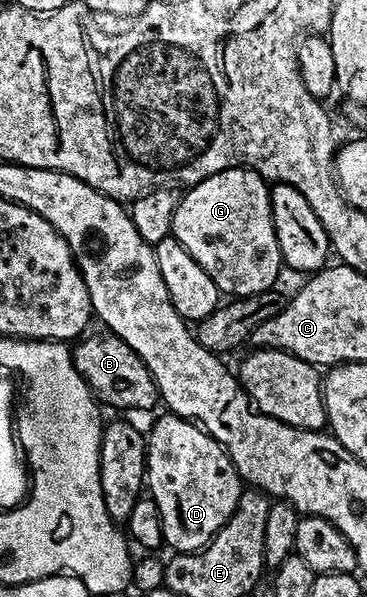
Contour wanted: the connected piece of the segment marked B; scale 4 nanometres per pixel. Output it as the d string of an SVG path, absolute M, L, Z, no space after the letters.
M91 334L82 337L72 347L71 353L79 376L83 376L97 402L106 402L117 410L149 410L153 405L158 405L157 385L153 383L151 372L141 357L117 334Z

